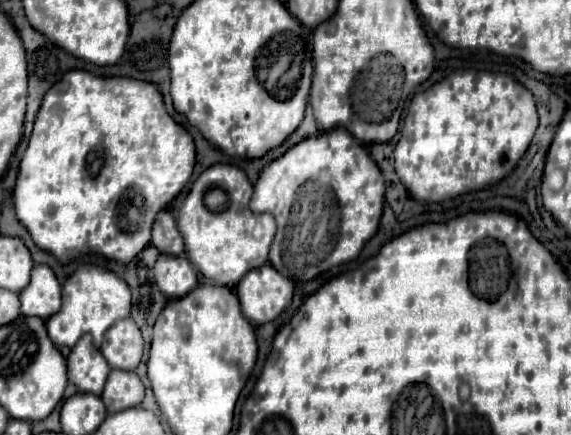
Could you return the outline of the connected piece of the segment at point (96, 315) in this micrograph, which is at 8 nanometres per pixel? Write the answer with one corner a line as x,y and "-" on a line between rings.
81,266
63,286
63,306
55,318
47,320
47,332
55,346
75,346
83,334
91,334
95,346
103,342
103,334
117,320
127,318
131,312
131,290
113,272
99,266

